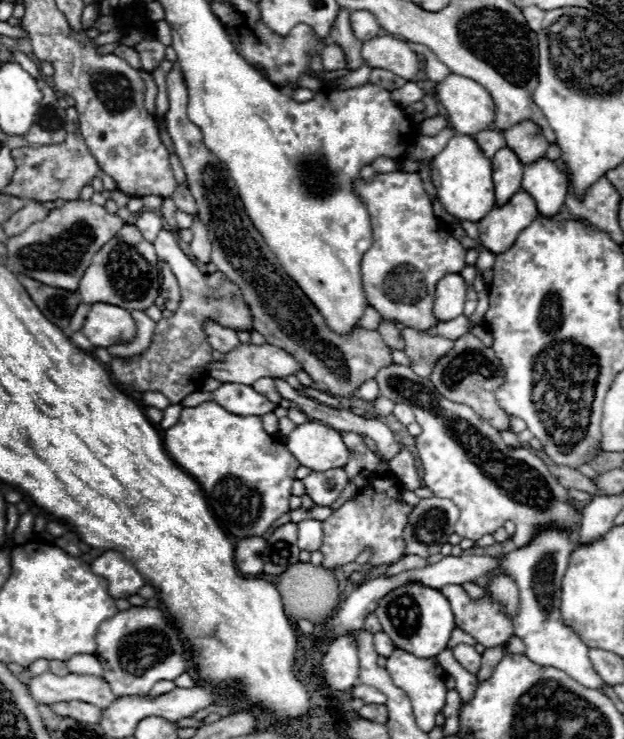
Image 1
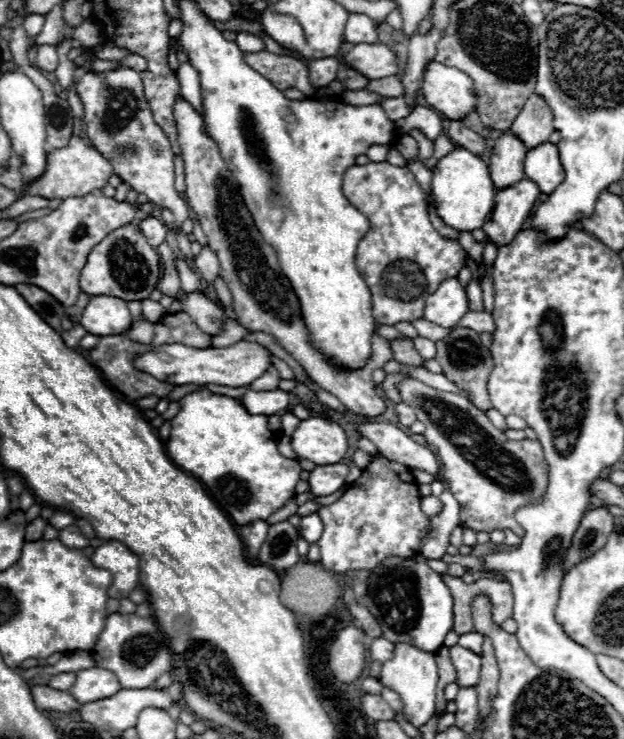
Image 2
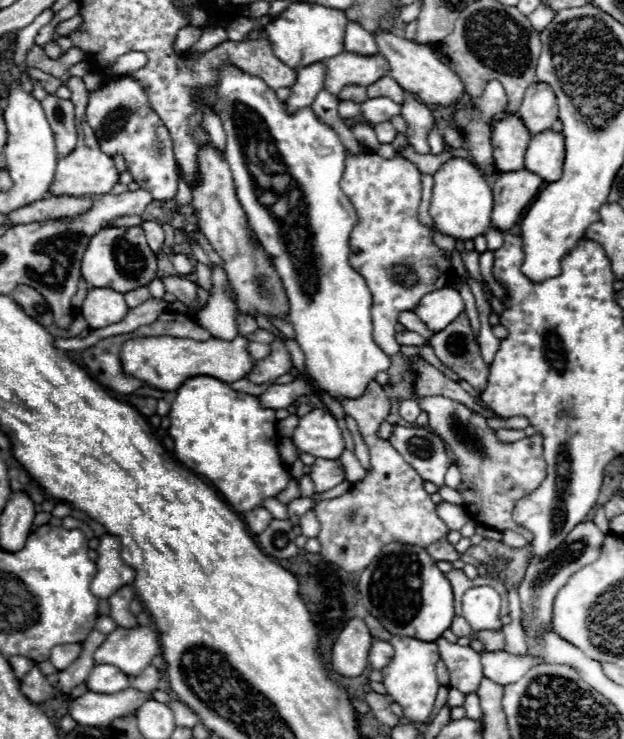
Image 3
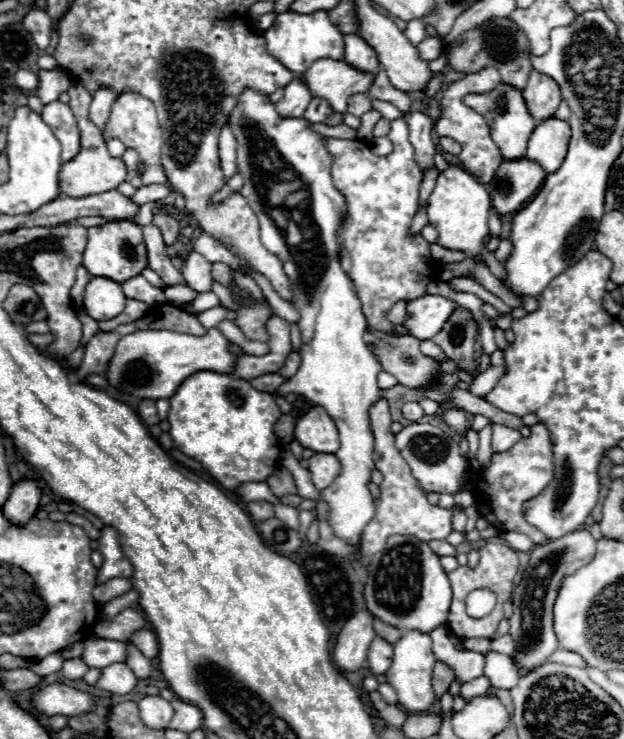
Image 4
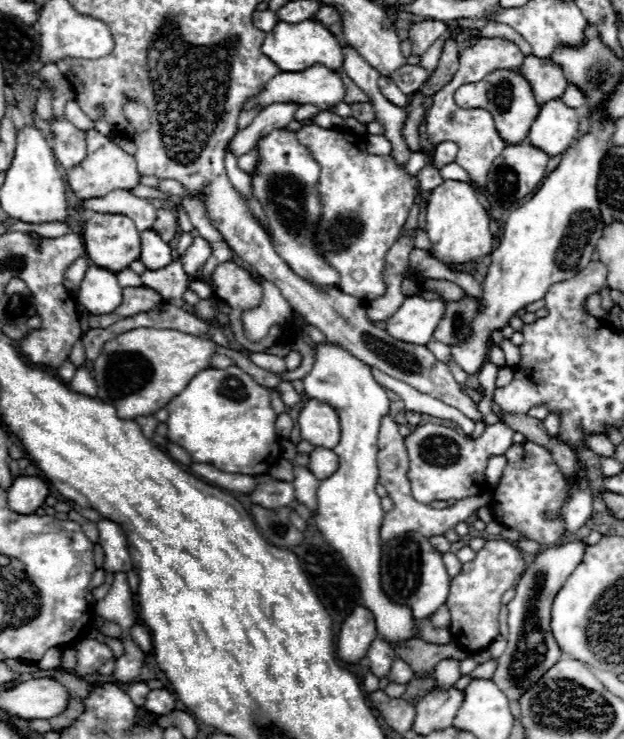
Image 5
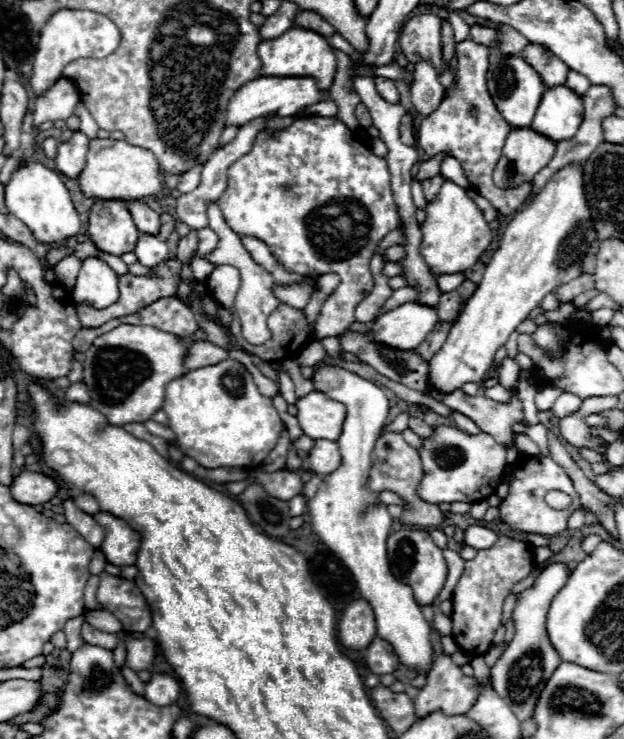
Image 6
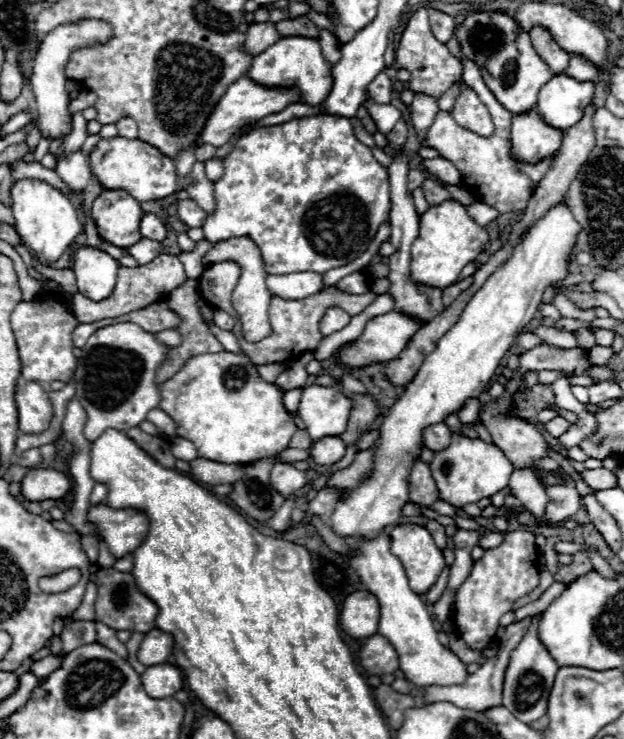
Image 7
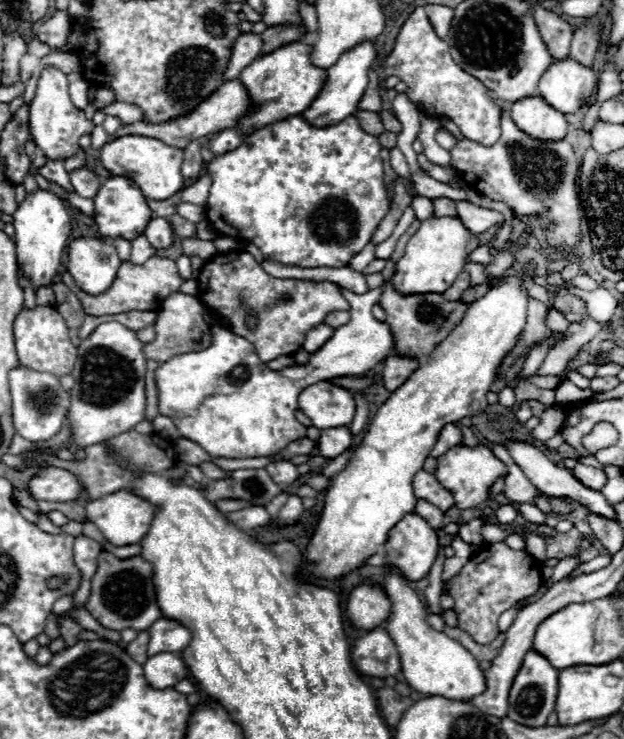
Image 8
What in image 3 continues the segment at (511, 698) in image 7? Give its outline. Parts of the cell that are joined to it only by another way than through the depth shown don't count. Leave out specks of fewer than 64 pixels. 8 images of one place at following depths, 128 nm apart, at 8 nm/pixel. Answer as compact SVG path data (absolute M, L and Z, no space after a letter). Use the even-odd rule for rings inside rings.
M594 520L582 522L578 524L568 536L566 542L562 546L558 546L558 550L554 550L554 554L548 554L542 562L534 560L528 564L526 576L522 580L522 584L518 586L518 594L520 594L520 602L522 602L522 620L526 622L534 622L534 626L538 626L538 630L550 626L552 622L552 602L556 592L566 584L566 580L580 570L582 566L594 562L602 550L602 542L604 542L604 532L594 524Z

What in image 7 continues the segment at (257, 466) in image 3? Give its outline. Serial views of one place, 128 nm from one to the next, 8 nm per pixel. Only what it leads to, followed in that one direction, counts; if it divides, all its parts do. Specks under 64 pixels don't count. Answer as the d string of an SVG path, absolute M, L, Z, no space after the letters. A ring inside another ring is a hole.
M222 350L218 354L190 358L176 376L160 386L160 398L160 408L176 422L178 436L190 440L196 446L198 458L206 458L212 462L248 464L274 456L280 450L288 448L290 438L298 430L292 416L282 406L282 392L278 390L278 386L264 382L256 366L244 354L232 354Z

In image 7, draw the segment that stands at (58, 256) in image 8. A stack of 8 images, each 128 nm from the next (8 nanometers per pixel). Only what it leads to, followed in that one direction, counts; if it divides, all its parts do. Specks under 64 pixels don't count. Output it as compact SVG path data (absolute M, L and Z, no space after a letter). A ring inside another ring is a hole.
M22 178L14 182L10 190L12 198L12 212L16 218L16 232L24 240L26 246L30 246L36 254L40 254L42 262L52 264L56 262L64 250L74 242L74 238L82 232L82 224L78 218L76 208L72 206L70 198L64 196L58 188L36 180L36 178Z

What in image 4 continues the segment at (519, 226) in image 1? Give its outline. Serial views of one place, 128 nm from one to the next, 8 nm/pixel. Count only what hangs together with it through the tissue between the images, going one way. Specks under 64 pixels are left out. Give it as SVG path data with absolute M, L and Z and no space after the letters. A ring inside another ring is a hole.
M526 158L502 162L496 170L494 180L490 182L494 210L500 216L520 210L520 204L524 204L528 198L536 194L544 178L546 172L536 162L530 162Z

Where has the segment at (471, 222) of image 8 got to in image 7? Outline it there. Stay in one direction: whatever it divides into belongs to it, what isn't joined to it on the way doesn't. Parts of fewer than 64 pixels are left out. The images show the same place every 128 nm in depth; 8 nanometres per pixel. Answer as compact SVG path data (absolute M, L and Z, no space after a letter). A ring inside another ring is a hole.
M474 202L468 206L470 218L474 218L474 222L478 222L480 226L488 226L492 220L496 220L500 216L498 210L494 210L492 206L484 204L484 202Z

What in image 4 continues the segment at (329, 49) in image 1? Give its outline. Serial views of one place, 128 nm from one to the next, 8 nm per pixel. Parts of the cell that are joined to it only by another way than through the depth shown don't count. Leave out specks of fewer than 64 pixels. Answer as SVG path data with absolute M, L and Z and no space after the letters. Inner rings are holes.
M294 76L294 80L284 88L284 98L278 104L278 114L282 116L302 116L312 100L312 92L308 88L308 84L300 78L300 76Z

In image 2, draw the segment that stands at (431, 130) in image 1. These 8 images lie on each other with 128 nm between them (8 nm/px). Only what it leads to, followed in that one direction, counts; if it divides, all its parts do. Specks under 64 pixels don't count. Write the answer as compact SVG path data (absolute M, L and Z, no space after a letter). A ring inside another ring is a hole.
M440 132L440 136L434 140L434 156L432 156L430 160L422 160L424 166L434 168L434 164L436 164L442 156L446 156L446 152L450 152L452 148L454 148L454 142L452 142L450 138L446 138L446 132Z

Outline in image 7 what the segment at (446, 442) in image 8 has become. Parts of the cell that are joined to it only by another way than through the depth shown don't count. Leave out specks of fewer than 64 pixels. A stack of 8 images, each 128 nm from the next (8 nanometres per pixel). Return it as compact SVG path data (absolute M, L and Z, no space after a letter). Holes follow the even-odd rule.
M440 422L440 424L432 424L428 428L422 430L422 440L424 440L424 446L430 448L430 450L442 450L450 444L450 436L452 436L452 430Z

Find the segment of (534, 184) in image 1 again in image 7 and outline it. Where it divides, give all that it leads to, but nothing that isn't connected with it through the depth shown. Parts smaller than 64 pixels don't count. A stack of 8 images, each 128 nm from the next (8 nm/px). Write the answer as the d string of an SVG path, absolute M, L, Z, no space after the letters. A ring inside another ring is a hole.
M556 74L538 92L536 110L546 124L568 130L580 122L592 96L594 82L576 82L566 74Z

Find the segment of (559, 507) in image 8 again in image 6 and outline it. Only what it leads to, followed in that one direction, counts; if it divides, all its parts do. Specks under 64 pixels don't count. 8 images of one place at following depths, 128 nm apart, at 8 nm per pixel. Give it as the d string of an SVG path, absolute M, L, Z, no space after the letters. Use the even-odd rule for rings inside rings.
M520 454L518 460L512 464L512 482L508 484L508 496L500 502L498 510L500 510L500 520L506 522L510 528L514 530L522 530L522 532L532 532L532 534L540 534L540 536L556 536L560 532L564 532L568 526L568 516L578 510L580 500L578 494L570 482L570 478L566 476L564 468L558 466L552 458L544 456L544 454ZM550 490L562 490L572 498L570 508L566 510L554 510L546 504L544 496Z

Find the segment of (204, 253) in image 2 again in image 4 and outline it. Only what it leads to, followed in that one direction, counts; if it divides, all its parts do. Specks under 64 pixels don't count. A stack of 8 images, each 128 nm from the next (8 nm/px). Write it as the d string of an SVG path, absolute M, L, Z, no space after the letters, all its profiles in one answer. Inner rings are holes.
M214 306L206 312L200 312L198 316L198 322L202 322L202 326L208 330L208 328L218 328L218 324L222 320L226 320L226 308L224 306Z

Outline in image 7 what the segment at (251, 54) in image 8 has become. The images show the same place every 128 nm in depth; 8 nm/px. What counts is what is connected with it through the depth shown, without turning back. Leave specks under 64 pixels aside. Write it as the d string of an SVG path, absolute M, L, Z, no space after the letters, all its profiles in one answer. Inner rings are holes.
M262 22L262 24L252 24L246 32L246 52L256 56L268 46L276 44L280 40L280 34L276 30L274 22Z

